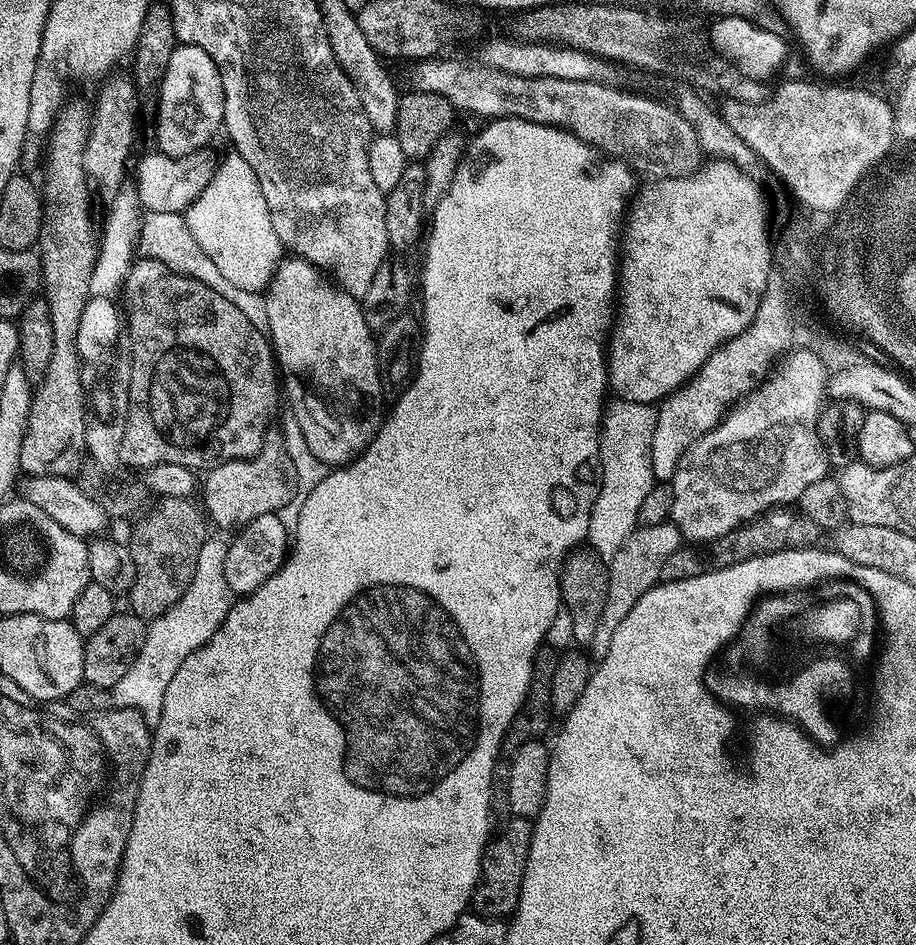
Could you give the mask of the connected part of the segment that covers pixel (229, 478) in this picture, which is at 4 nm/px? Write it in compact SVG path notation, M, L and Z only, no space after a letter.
M265 450L250 460L232 460L217 465L205 476L208 477L205 480L203 477L202 480L202 508L207 519L220 528L245 528L247 524L254 522L254 518L262 518L262 514L277 513L296 493L296 482L286 463L285 454L280 450Z

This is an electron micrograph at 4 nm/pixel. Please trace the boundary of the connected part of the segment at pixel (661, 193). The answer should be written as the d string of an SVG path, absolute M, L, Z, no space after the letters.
M730 162L708 163L703 165L701 171L682 179L657 179L653 183L656 184L653 188L646 189L644 193L641 191L635 197L634 207L627 217L626 235L622 240L622 255L618 260L618 315L615 317L614 327L606 344L608 387L613 393L616 392L615 395L621 400L655 405L665 400L667 396L671 396L672 393L679 392L691 380L693 374L704 365L706 358L710 358L713 350L719 348L721 344L728 343L729 340L739 338L746 331L754 322L760 305L765 301L760 287L766 283L766 278L762 274L766 270L766 259L769 255L762 252L760 214L757 203L750 198L753 187L750 183L748 184L734 164Z

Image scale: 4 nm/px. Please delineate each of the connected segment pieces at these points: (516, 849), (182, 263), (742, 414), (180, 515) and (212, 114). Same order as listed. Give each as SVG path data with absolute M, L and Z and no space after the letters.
M512 818L504 825L506 826L501 830L500 837L498 832L484 849L484 856L480 860L480 883L476 885L470 905L471 911L485 920L507 921L516 911L522 878L526 874L526 858L530 854L532 824L524 818Z
M166 211L145 213L141 217L136 248L139 257L159 260L176 273L194 277L195 280L210 286L214 291L222 294L228 302L233 302L234 306L242 310L242 314L253 323L256 330L265 334L268 332L269 322L267 321L267 309L263 293L243 290L223 278L222 274L214 267L213 262L206 258L206 254L198 246L198 242L194 241L183 213Z
M803 353L792 356L772 377L772 384L761 379L755 388L745 392L731 405L720 423L689 446L670 481L670 520L679 528L685 541L713 540L734 530L739 524L747 524L761 512L777 506L795 505L806 486L829 475L828 455L818 434L818 418L826 403L830 375L829 369L826 369L824 360L816 363L812 356Z
M160 498L155 502L152 509L149 507L139 517L132 541L127 545L134 562L134 586L126 600L132 603L132 615L145 622L166 614L166 610L186 594L186 586L190 586L190 578L194 578L194 566L198 566L202 542L210 536L205 513L197 505L196 509L191 499Z
M177 43L160 82L154 122L155 147L164 156L186 156L211 145L212 135L221 131L224 122L224 91L218 66L214 66L206 50L193 44Z

